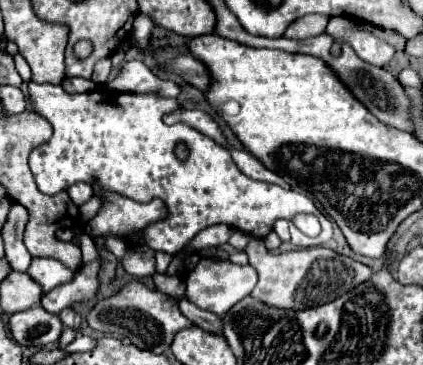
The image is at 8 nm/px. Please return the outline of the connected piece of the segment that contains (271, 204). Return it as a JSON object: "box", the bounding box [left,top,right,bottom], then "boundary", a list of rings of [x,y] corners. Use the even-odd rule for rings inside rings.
{"box":[29,82,333,256],"boundary":[[[29,82],[29,96],[33,102],[33,110],[39,112],[43,118],[47,118],[53,126],[51,140],[45,142],[43,146],[35,148],[29,156],[29,166],[35,176],[37,188],[41,192],[57,194],[61,190],[67,190],[75,182],[87,182],[87,184],[99,182],[105,190],[113,190],[113,192],[133,198],[137,202],[151,202],[153,198],[161,198],[169,208],[169,216],[143,230],[147,246],[151,246],[157,252],[175,256],[181,252],[181,248],[185,244],[189,244],[195,238],[197,232],[201,232],[203,228],[213,226],[213,224],[227,224],[231,228],[243,230],[245,234],[265,238],[273,230],[275,220],[287,218],[291,222],[291,218],[299,212],[315,214],[323,226],[323,232],[317,238],[309,238],[309,236],[301,234],[299,230],[291,230],[291,242],[295,246],[299,246],[299,248],[319,246],[319,244],[329,242],[333,236],[331,222],[317,210],[317,206],[307,196],[303,196],[295,190],[283,190],[281,186],[247,178],[245,174],[241,174],[237,170],[231,154],[225,148],[221,148],[217,142],[213,142],[205,134],[193,130],[191,126],[185,126],[181,122],[173,124],[173,126],[163,124],[161,118],[179,108],[177,98],[163,98],[153,92],[121,94],[115,90],[93,90],[87,94],[67,94],[61,86],[37,84],[37,82]],[[177,142],[183,142],[189,148],[189,158],[185,162],[175,158],[173,148]]]}

